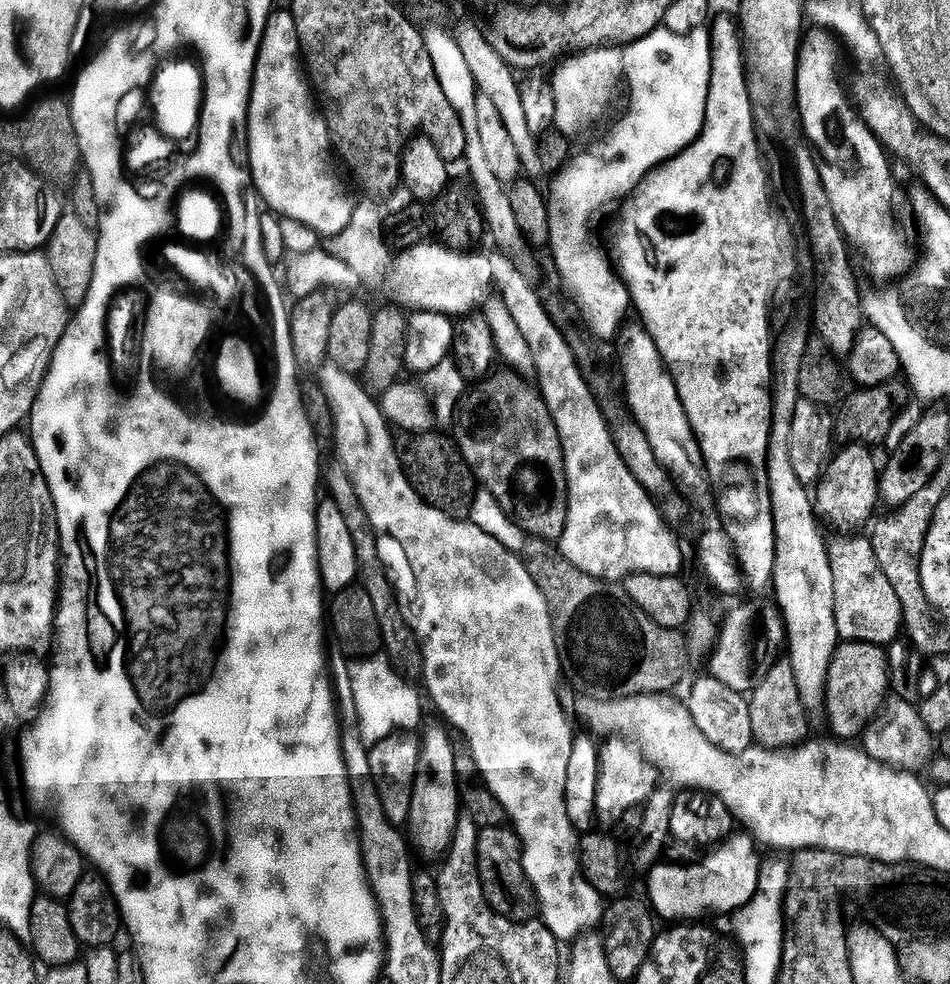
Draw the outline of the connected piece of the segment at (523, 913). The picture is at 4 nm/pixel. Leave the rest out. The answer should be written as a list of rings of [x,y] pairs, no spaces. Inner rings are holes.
[[[511,827],[487,828],[480,833],[477,854],[480,878],[484,882],[484,895],[496,911],[515,921],[536,920],[538,903],[535,890],[523,869],[523,846],[519,835]],[[509,828],[509,829],[508,829]]]

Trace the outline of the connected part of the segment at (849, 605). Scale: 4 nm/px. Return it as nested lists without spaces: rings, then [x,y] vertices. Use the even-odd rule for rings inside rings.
[[[836,534],[827,543],[830,555],[830,565],[836,574],[836,592],[838,595],[838,619],[839,628],[852,640],[862,640],[865,644],[879,644],[888,646],[888,643],[895,638],[904,628],[904,610],[899,594],[892,584],[887,572],[884,571],[883,564],[876,551],[876,545],[870,539],[862,536],[864,534]]]

